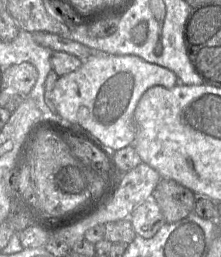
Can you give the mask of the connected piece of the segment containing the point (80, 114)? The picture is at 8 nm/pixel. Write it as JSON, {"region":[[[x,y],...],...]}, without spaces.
{"region":[[[93,52],[76,71],[58,78],[51,101],[61,118],[86,132],[113,157],[112,152],[133,144],[136,136],[134,111],[142,95],[154,86],[170,89],[177,84],[179,79],[172,71],[136,55]]]}

